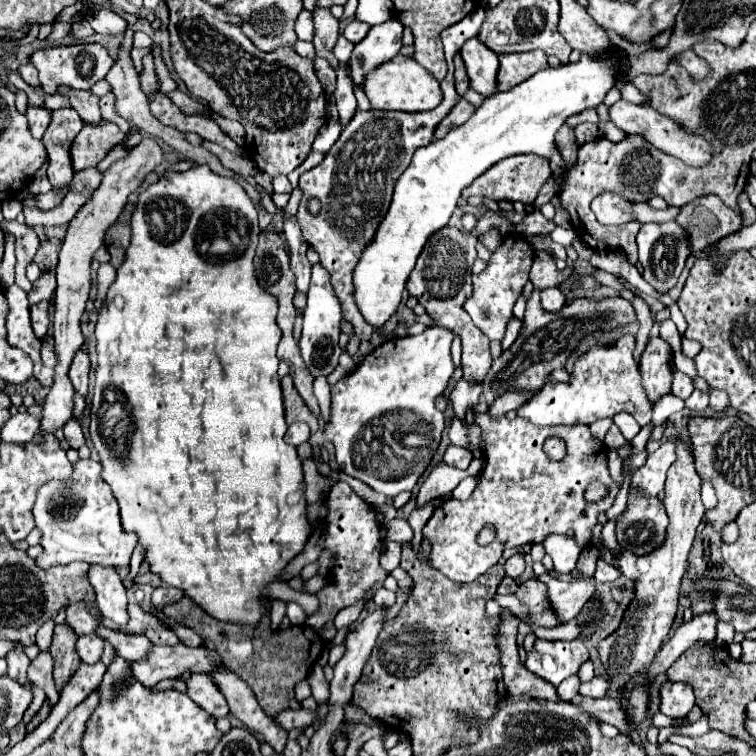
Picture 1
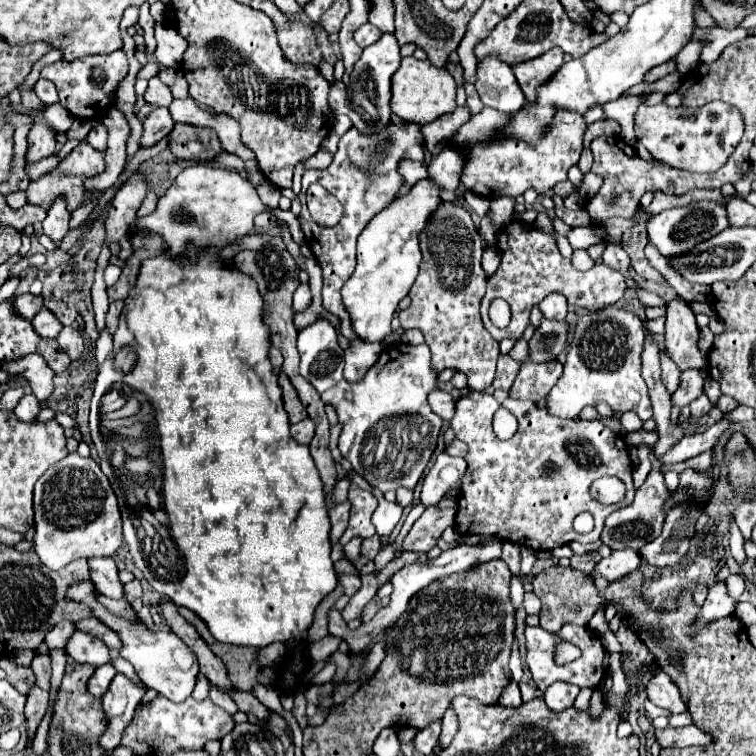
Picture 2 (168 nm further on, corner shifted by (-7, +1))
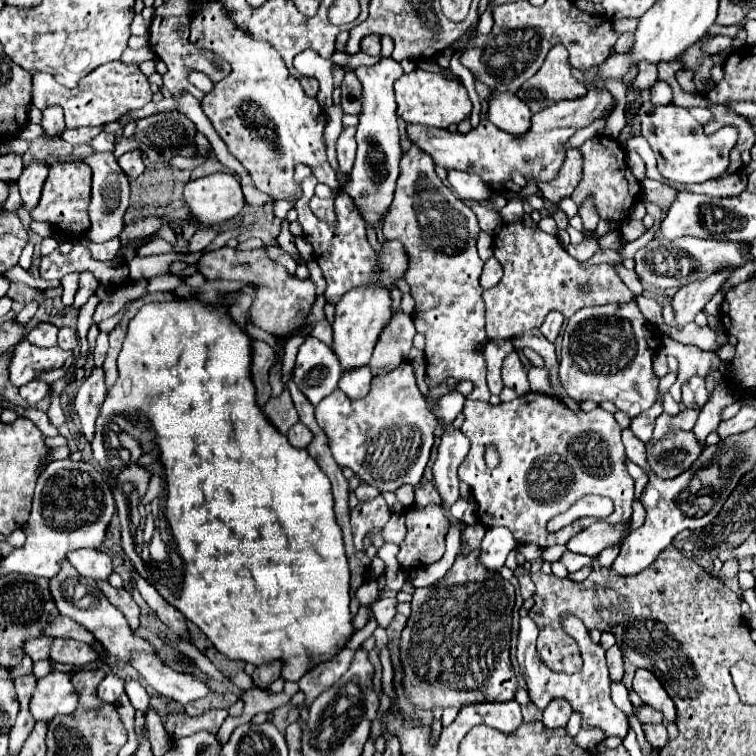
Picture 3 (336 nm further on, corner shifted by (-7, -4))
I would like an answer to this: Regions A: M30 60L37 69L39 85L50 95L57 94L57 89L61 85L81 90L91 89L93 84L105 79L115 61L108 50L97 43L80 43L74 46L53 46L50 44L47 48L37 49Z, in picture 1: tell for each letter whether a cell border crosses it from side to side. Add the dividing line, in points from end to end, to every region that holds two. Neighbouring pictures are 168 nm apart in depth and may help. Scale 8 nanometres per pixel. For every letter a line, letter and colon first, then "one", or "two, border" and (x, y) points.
A: one

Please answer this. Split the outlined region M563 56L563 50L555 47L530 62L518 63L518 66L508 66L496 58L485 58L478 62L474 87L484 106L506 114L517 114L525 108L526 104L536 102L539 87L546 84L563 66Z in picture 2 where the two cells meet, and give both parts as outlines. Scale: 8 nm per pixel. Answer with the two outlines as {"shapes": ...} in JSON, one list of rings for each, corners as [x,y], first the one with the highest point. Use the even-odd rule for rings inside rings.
{"shapes":[[[[555,47],[540,57],[530,60],[530,62],[512,66],[517,83],[521,86],[521,90],[529,103],[536,102],[539,87],[546,84],[561,69],[564,64],[563,56],[563,50]]],[[[485,58],[478,62],[476,73],[477,94],[484,106],[506,114],[517,114],[528,104],[512,66],[500,59]]]]}

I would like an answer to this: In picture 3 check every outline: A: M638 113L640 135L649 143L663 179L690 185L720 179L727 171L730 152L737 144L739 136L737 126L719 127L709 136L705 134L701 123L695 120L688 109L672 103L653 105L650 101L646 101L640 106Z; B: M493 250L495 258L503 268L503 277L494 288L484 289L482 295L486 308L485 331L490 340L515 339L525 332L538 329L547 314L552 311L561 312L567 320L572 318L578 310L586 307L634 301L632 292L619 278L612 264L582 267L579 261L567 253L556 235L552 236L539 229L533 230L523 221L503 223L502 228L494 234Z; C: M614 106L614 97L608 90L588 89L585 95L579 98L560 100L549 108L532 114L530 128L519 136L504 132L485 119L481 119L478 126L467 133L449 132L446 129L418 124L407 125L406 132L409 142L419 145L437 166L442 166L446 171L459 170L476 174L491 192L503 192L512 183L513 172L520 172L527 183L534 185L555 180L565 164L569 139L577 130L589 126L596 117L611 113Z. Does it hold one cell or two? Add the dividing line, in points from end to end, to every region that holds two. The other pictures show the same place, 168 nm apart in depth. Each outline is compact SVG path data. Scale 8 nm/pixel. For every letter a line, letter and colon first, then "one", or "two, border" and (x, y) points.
A: one
B: one
C: one

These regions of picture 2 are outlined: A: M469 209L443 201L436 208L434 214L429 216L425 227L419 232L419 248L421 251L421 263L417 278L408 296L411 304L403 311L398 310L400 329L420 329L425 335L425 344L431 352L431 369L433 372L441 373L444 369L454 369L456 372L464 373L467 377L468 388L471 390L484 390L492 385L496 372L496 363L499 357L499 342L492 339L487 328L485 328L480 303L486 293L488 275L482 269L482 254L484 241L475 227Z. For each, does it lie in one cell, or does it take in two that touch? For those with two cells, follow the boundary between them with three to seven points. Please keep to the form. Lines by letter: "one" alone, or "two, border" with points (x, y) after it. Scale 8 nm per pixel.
A: one

